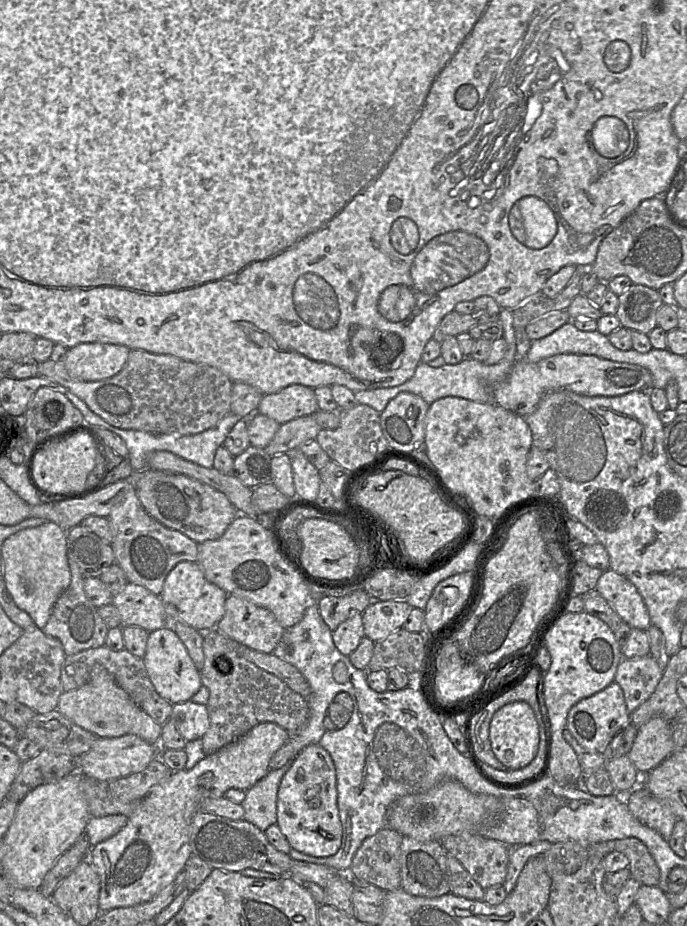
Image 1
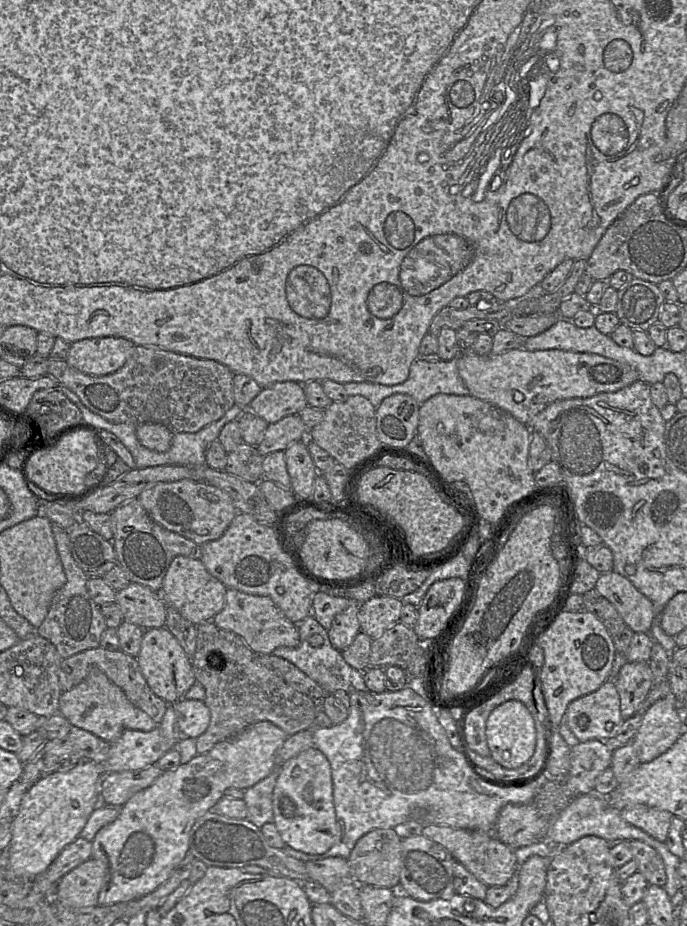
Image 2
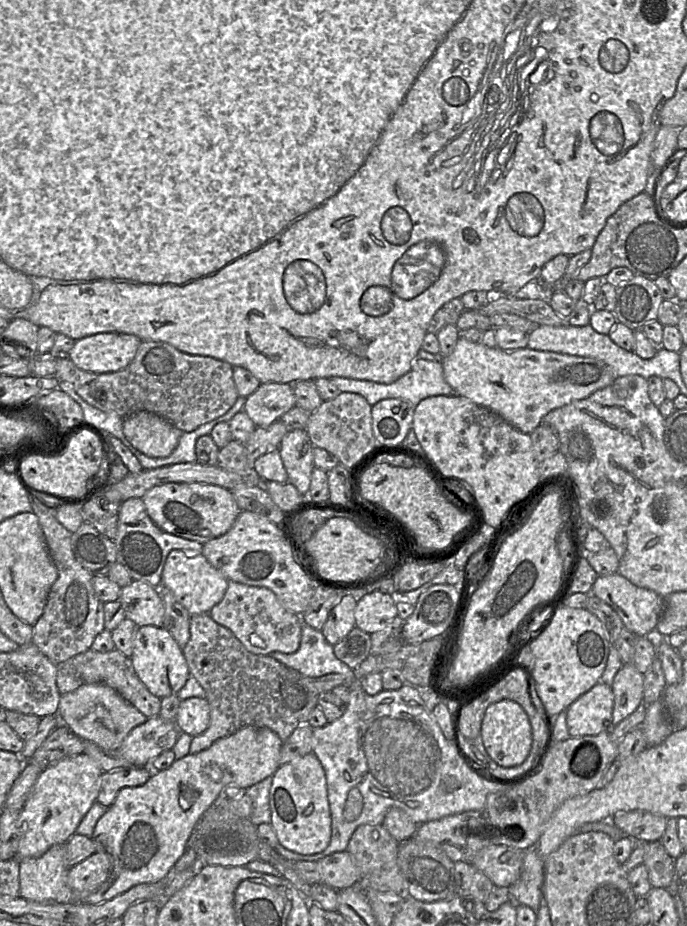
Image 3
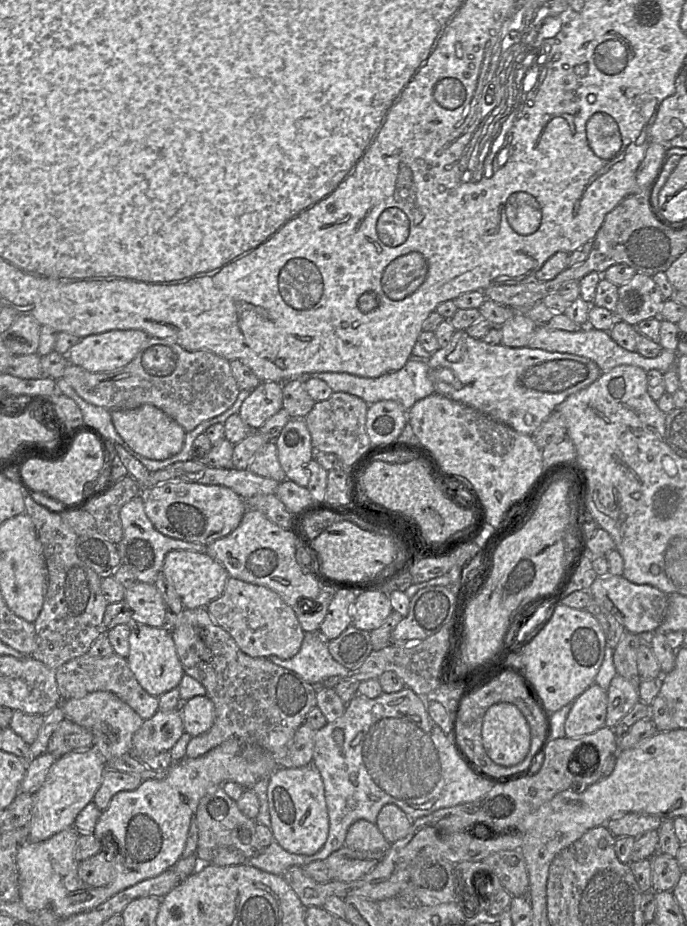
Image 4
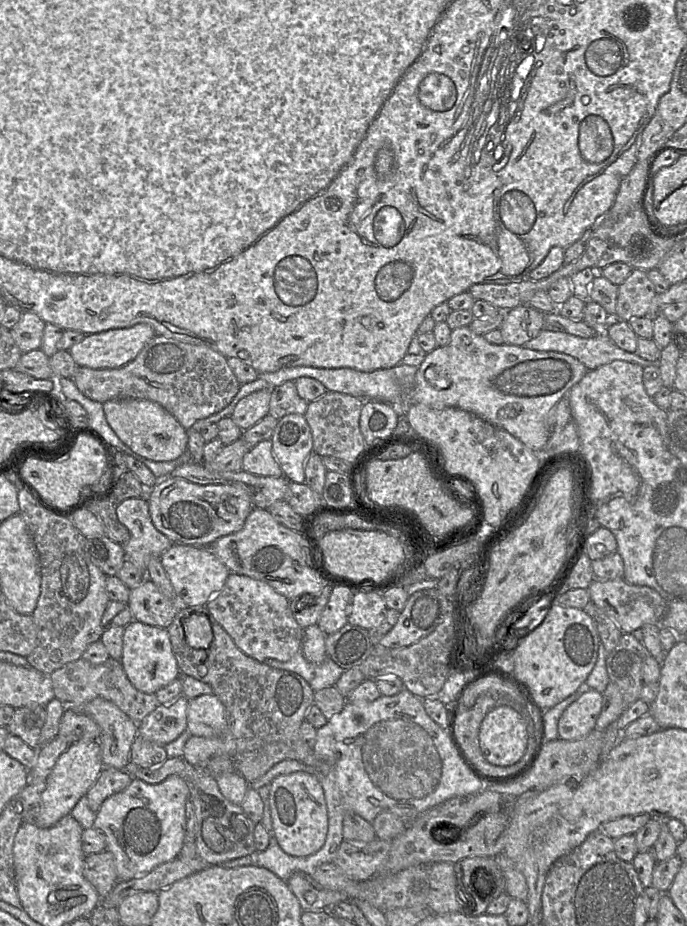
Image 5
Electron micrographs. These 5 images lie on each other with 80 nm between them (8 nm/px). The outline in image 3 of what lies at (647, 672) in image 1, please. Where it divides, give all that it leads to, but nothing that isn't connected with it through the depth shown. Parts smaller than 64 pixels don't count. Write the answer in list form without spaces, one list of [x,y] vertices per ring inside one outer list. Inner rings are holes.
[[[623,664],[616,673],[611,685],[614,704],[612,723],[618,725],[643,703],[644,674],[634,664]]]

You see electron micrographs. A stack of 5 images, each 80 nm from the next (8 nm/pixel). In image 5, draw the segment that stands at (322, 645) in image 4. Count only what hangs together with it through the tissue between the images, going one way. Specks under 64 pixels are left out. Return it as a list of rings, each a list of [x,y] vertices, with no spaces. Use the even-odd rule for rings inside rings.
[[[301,649],[289,661],[282,662],[273,658],[267,658],[263,663],[275,669],[287,670],[300,675],[315,692],[335,686],[345,671],[328,655],[320,664],[309,662],[304,657]]]

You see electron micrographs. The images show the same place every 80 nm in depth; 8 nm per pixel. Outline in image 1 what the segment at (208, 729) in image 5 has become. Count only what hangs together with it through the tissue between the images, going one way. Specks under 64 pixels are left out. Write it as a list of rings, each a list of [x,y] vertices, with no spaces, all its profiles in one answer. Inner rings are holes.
[[[192,701],[173,705],[170,719],[187,742],[201,739],[210,726],[207,706]]]

